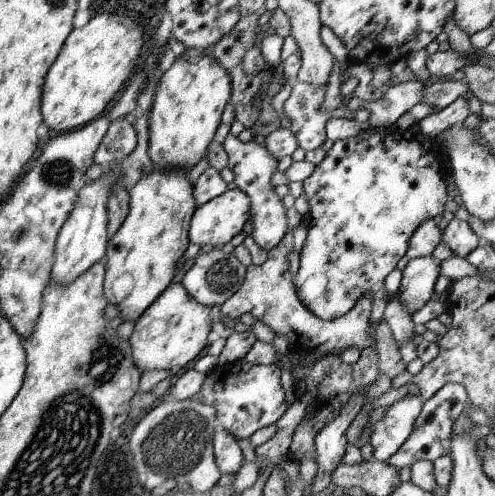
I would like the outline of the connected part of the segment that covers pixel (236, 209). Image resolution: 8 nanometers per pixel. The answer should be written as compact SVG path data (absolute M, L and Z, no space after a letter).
M234 188L227 190L221 196L210 200L203 206L197 206L188 228L189 243L196 244L201 248L213 246L222 248L226 243L231 242L234 236L238 235L250 219L250 200L244 192Z

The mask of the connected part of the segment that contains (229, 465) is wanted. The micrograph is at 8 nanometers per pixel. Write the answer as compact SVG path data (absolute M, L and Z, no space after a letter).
M221 428L215 430L212 448L216 465L222 475L235 475L244 464L245 459L237 441L230 432L226 432L226 430Z

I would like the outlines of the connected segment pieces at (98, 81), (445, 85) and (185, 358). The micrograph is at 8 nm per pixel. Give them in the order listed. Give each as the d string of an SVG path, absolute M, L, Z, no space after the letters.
M112 14L94 16L86 26L70 32L46 74L40 104L43 122L52 134L77 131L103 115L106 106L133 78L142 38L142 26L130 18L120 22Z
M433 80L424 86L424 98L420 102L433 107L434 112L438 113L467 91L468 83L461 80Z
M182 283L171 284L162 295L136 320L130 336L134 366L141 372L182 368L196 360L204 348L209 347L208 334L212 330L210 308L198 304Z

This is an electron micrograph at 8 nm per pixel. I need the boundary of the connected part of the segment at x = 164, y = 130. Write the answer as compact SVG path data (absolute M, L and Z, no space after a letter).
M186 48L183 54L176 58L170 69L162 73L149 110L151 116L150 126L148 126L150 134L148 155L155 169L185 168L188 164L192 164L192 160L206 158L208 146L221 124L222 114L232 92L232 78L228 70L213 60L214 58L210 58L209 51Z

